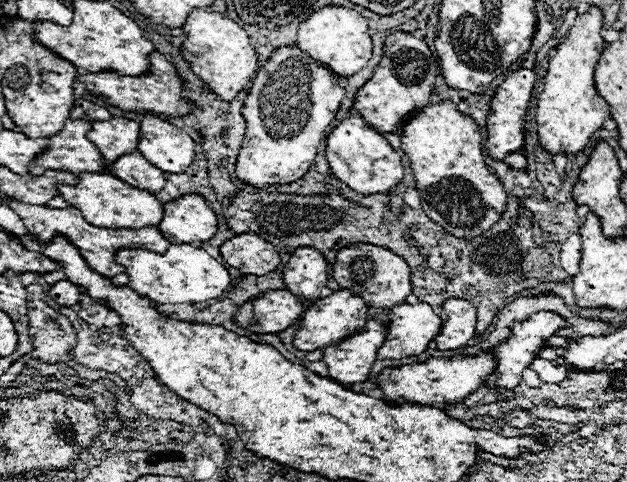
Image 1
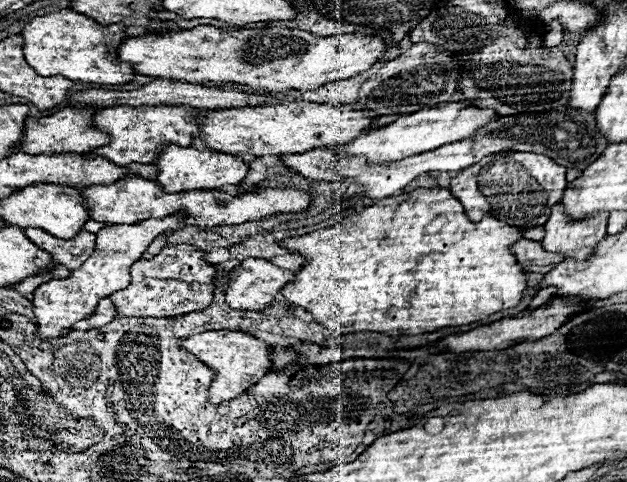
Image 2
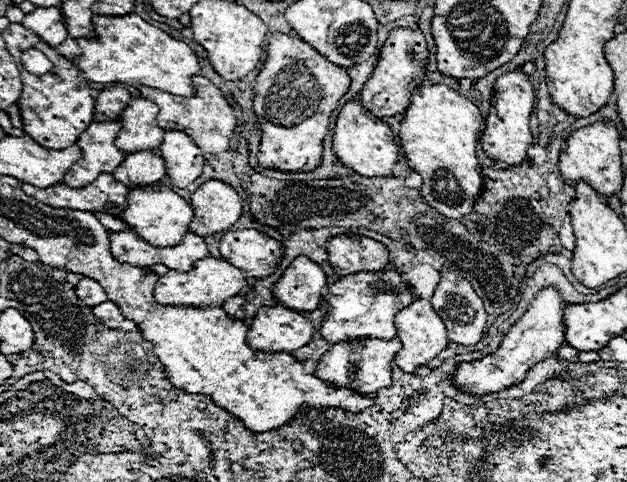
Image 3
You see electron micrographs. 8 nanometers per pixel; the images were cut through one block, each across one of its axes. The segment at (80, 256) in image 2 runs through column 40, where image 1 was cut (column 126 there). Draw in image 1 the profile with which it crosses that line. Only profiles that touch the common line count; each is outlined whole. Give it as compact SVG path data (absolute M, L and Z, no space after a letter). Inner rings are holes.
M20 200L10 202L10 206L20 212L20 218L24 220L26 228L30 234L34 234L38 240L52 240L54 234L64 234L72 244L76 244L76 248L80 248L80 252L84 254L84 260L88 266L92 266L94 272L100 272L102 276L116 276L120 272L124 272L124 266L116 264L114 256L120 248L146 248L150 252L160 252L164 254L168 250L168 240L160 234L160 230L156 226L148 226L142 230L112 230L112 228L98 228L92 226L90 222L84 220L82 212L76 208L48 208L48 206L32 206L32 204L24 204Z

